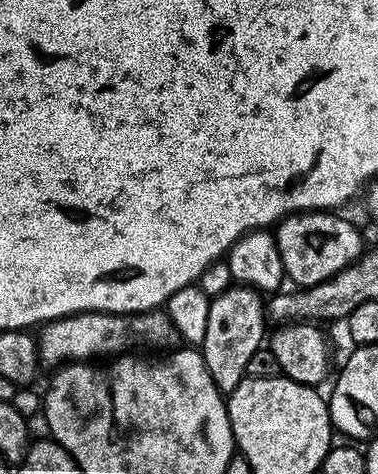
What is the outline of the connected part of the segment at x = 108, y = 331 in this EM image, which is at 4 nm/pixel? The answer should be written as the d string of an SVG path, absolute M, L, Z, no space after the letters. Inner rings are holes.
M164 310L144 311L141 315L108 315L85 311L81 315L68 315L62 319L52 319L40 328L37 339L37 354L42 364L49 369L56 369L74 361L93 361L96 355L117 357L126 349L133 347L165 347L173 349L178 346L179 336L175 325L169 320Z

